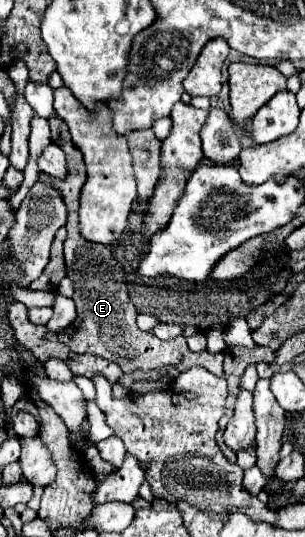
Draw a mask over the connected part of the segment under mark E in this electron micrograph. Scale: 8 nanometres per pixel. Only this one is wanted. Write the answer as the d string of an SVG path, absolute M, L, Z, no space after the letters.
M53 116L49 120L51 124L51 140L66 153L67 166L69 166L69 174L67 180L57 180L53 176L47 174L39 174L37 180L51 184L53 188L57 188L65 200L67 206L67 240L65 240L65 264L67 264L67 276L75 282L75 304L77 304L77 318L75 322L59 332L59 340L71 348L71 352L77 354L91 354L91 356L101 356L109 362L115 362L121 366L123 372L135 372L135 370L153 370L153 368L165 368L165 366L173 366L179 372L185 372L193 366L203 366L205 370L213 372L215 376L224 377L223 369L223 352L209 354L207 350L195 354L187 348L187 342L183 336L163 342L159 338L155 338L153 334L147 334L143 330L137 328L135 318L137 318L137 310L133 308L129 294L127 294L127 282L125 282L125 272L121 270L119 264L115 264L115 258L111 256L111 252L107 250L107 246L103 244L93 244L87 242L81 232L79 232L79 216L77 216L77 208L79 208L79 196L81 196L81 188L87 180L85 174L85 162L83 162L83 154L81 150L73 144L71 136L69 136L69 128L67 124Z

